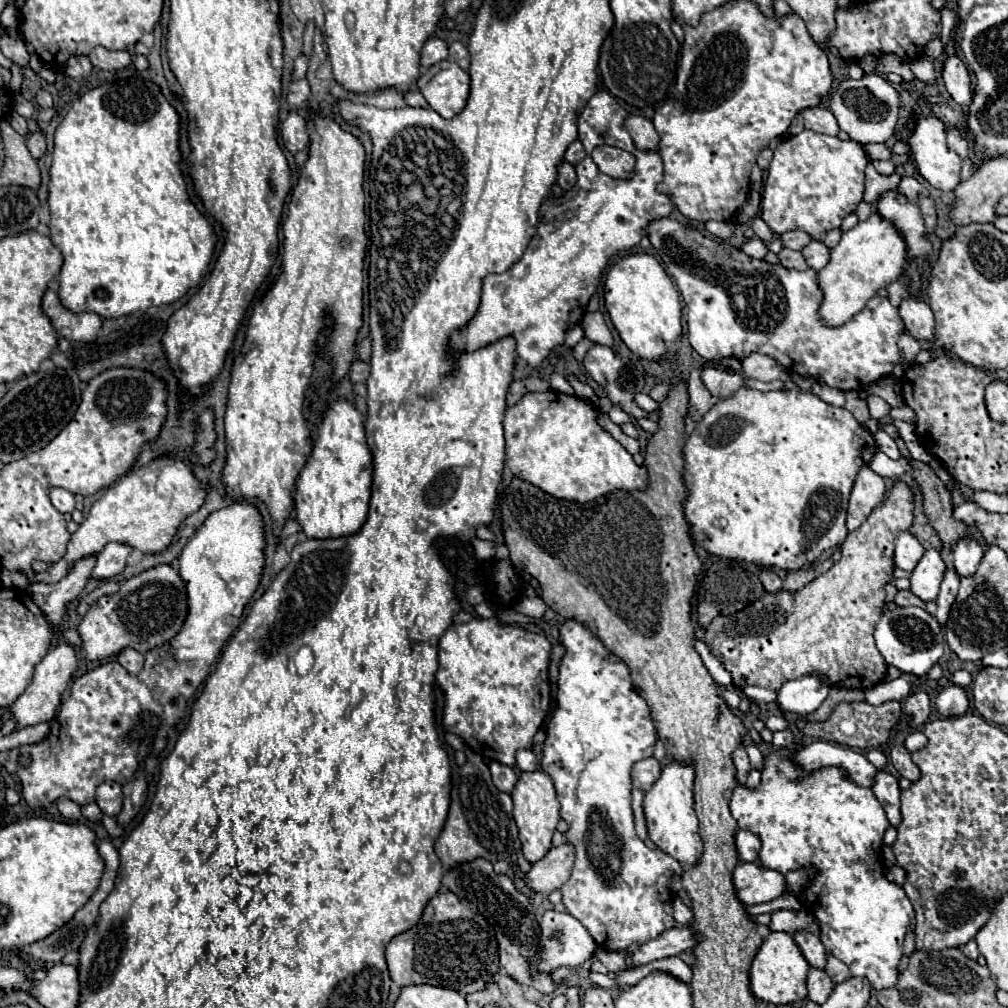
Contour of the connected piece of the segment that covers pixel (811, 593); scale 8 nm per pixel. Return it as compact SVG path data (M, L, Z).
M896 482L884 502L872 510L864 524L850 532L840 546L840 560L832 568L820 574L816 580L806 584L802 590L788 592L764 592L762 598L746 606L732 616L716 616L706 630L706 644L712 654L718 656L726 670L730 670L736 688L762 686L778 692L784 680L796 680L804 674L818 674L830 686L836 688L858 688L868 690L886 678L886 660L874 646L874 628L882 618L886 584L894 584L894 542L912 526L914 518L914 492L908 484Z

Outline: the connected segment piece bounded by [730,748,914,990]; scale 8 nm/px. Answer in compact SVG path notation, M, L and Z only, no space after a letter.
M782 748L764 760L762 782L756 790L736 786L730 802L732 816L738 820L738 828L760 836L760 864L764 868L786 874L794 868L814 866L816 876L808 886L808 902L818 918L820 940L826 952L842 960L852 976L866 978L872 988L892 988L898 982L898 964L904 954L906 932L914 930L914 908L902 888L886 880L882 860L878 860L884 832L890 828L886 812L870 788L858 788L840 768L802 772L796 764L784 760L788 754L792 754L792 750Z

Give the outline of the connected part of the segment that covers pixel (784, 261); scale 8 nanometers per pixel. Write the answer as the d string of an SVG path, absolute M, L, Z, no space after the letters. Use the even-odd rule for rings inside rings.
M782 248L782 252L778 254L780 256L780 264L786 266L786 268L794 268L794 270L802 270L802 268L808 268L802 252L798 250L790 250L790 248Z

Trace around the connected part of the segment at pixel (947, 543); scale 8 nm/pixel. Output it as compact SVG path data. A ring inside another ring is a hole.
M914 462L912 468L914 468L914 478L918 480L924 496L924 512L944 544L942 550L948 552L960 538L966 538L970 530L966 524L954 520L950 492L942 484L942 480L932 472L932 468L922 462Z

